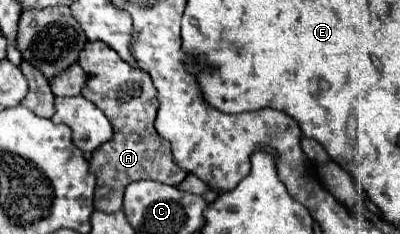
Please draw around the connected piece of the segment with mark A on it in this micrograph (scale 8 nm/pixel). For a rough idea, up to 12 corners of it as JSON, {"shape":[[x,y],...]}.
{"shape":[[84,43],[84,99],[112,139],[90,157],[94,209],[120,211],[132,181],[186,177],[154,129],[150,77]]}

